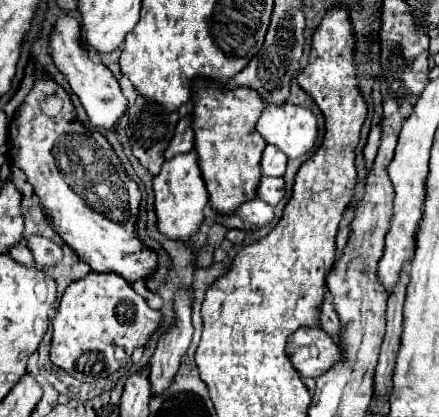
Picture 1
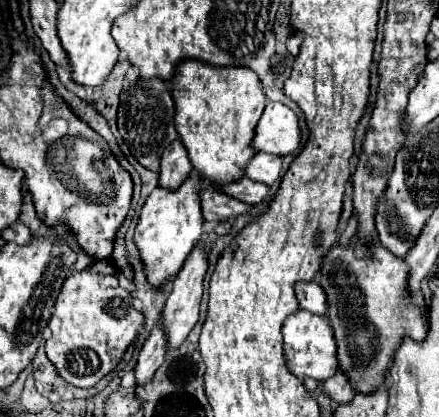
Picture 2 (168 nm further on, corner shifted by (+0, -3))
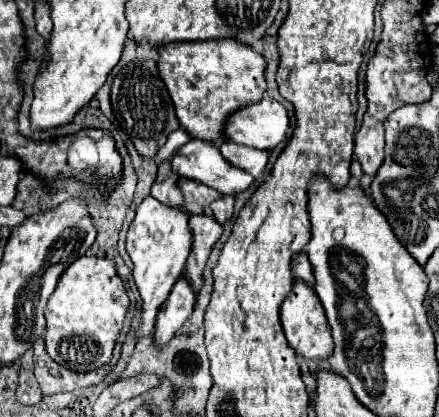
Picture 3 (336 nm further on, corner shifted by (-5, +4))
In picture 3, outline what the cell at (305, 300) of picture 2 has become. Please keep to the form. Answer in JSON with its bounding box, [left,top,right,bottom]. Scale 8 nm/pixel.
[292,252,314,286]

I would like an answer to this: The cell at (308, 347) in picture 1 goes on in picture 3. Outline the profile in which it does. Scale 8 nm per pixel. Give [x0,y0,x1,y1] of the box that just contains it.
[280,278,334,360]

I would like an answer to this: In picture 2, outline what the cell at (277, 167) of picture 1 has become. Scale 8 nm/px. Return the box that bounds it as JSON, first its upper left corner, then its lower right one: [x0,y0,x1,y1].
[245,151,281,185]

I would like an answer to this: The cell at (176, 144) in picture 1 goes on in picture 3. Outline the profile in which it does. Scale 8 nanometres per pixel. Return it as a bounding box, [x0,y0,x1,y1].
[150,160,182,208]

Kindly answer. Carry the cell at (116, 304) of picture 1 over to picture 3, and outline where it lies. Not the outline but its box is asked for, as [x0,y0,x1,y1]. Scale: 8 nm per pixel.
[44,256,128,372]

